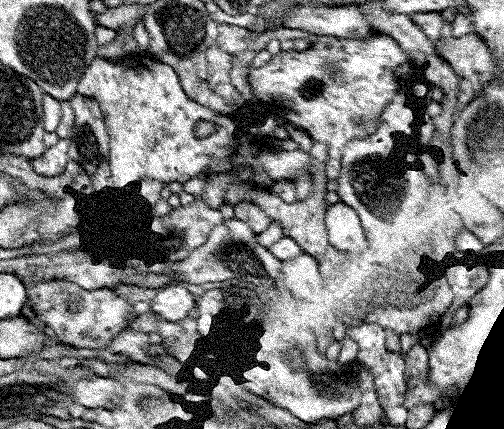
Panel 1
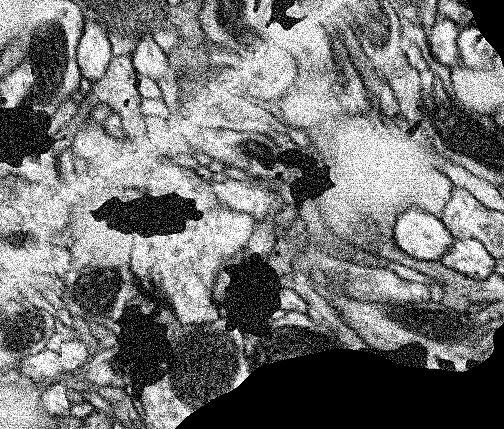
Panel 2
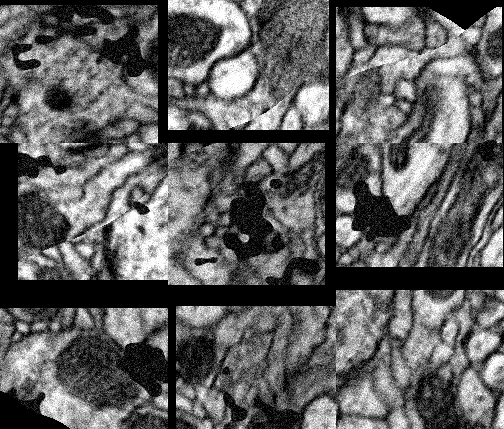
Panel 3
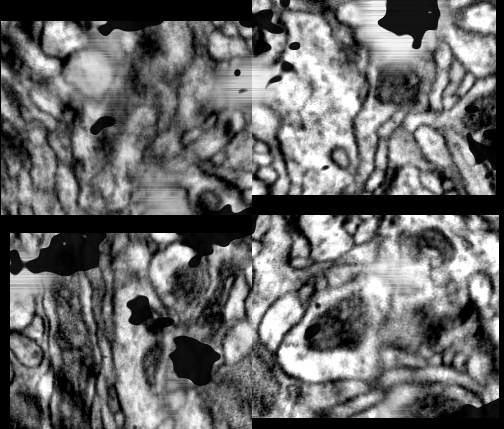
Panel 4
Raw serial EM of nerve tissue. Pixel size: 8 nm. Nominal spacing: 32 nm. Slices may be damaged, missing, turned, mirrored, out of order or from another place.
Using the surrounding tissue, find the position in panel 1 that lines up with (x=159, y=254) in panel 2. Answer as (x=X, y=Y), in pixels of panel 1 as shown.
(x=154, y=92)

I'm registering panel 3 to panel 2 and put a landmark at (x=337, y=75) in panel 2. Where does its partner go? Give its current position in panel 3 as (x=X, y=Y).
(x=389, y=242)

